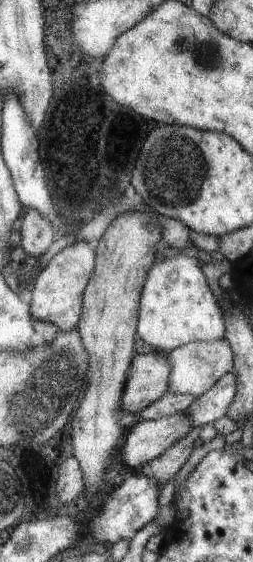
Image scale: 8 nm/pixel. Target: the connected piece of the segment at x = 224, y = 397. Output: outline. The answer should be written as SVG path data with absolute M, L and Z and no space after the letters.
M229 372L222 375L209 389L199 394L185 413L191 427L201 427L224 415L236 393L237 377Z

